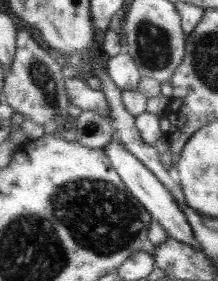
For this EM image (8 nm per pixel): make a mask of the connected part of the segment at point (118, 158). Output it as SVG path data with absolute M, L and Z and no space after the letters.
M111 139L103 146L104 154L109 158L109 164L116 171L127 191L144 207L152 219L158 221L166 231L167 236L183 242L200 252L198 241L194 238L191 226L185 219L180 207L171 198L171 194L155 179L155 176L136 160L118 141Z

